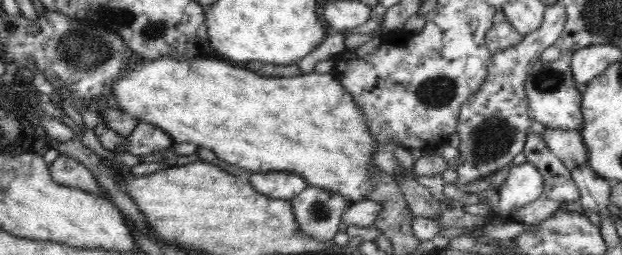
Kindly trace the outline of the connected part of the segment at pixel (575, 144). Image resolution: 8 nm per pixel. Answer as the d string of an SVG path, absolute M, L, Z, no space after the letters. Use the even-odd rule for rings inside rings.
M543 127L546 146L572 170L588 164L589 149L580 131L560 131Z

